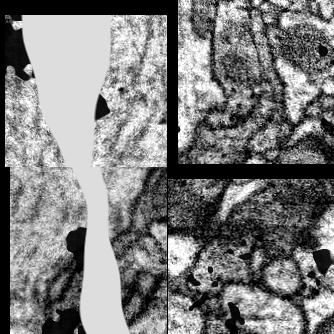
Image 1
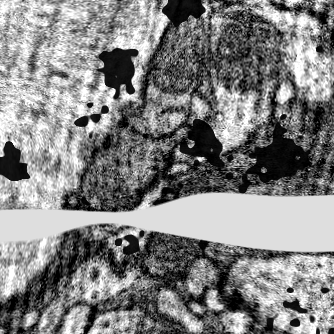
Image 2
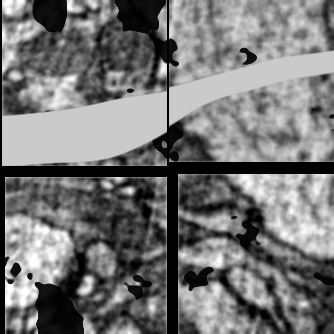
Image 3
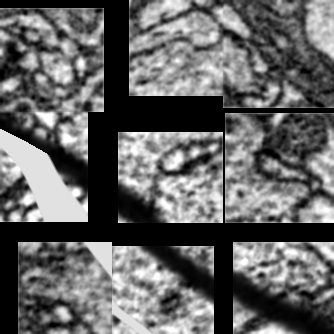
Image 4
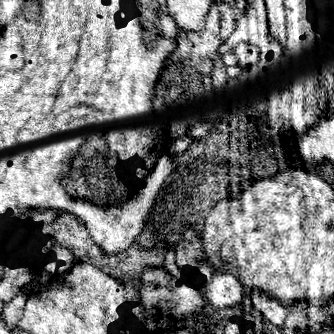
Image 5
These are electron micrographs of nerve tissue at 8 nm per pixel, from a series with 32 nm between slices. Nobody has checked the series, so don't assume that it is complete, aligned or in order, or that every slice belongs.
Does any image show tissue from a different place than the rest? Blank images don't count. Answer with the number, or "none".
4

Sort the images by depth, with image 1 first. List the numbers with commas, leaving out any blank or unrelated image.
1, 5, 2, 3

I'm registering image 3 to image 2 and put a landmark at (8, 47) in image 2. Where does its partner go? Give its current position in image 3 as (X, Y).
(275, 24)

